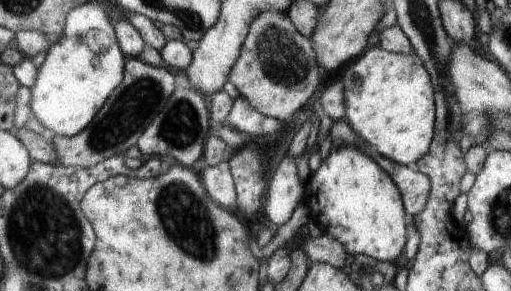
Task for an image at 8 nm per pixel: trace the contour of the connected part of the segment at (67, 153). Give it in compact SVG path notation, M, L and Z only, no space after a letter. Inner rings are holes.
M127 57L124 79L108 96L106 103L99 108L85 129L73 136L56 134L48 138L57 153L57 161L54 164L65 168L89 168L106 158L124 154L129 147L137 144L144 129L158 115L164 101L174 95L174 76L174 71L168 67L154 67L141 59Z

